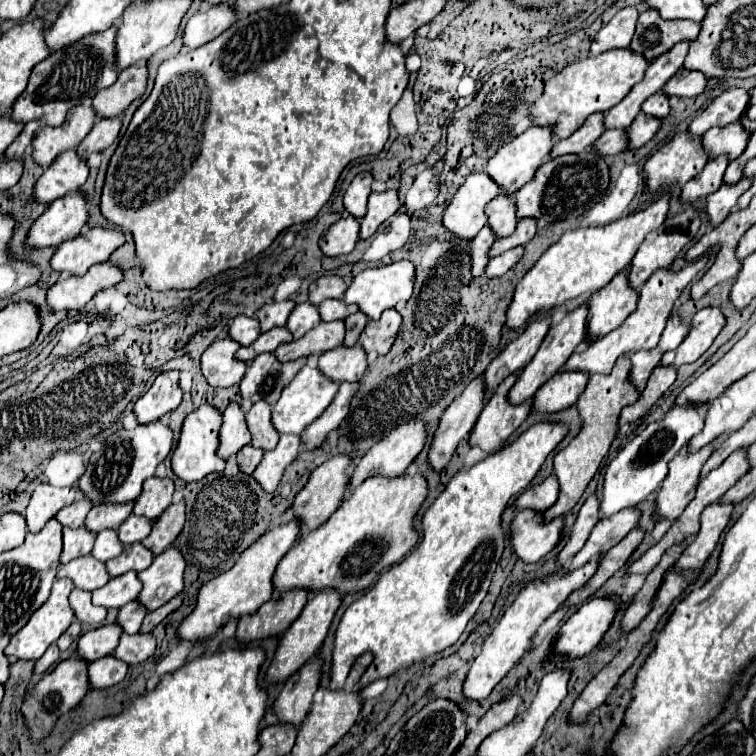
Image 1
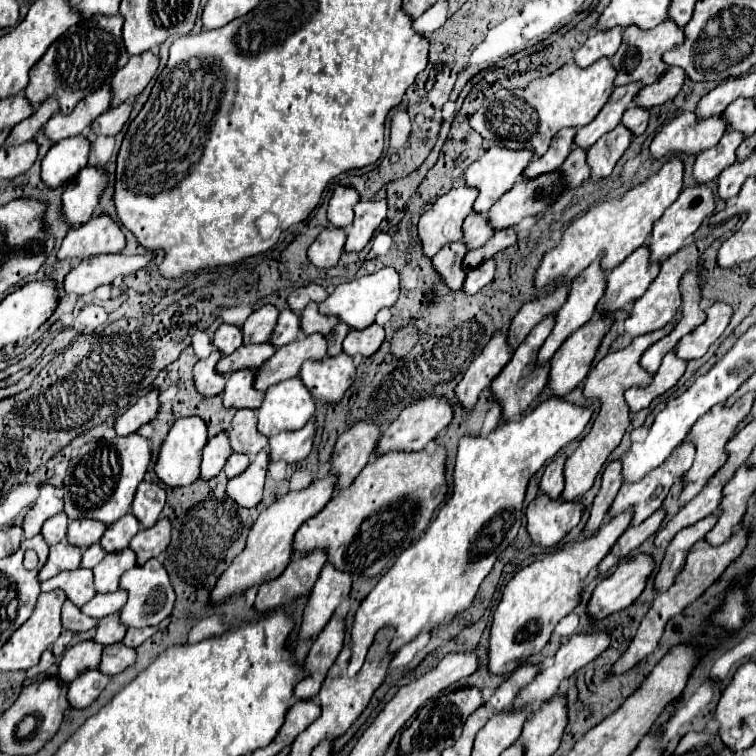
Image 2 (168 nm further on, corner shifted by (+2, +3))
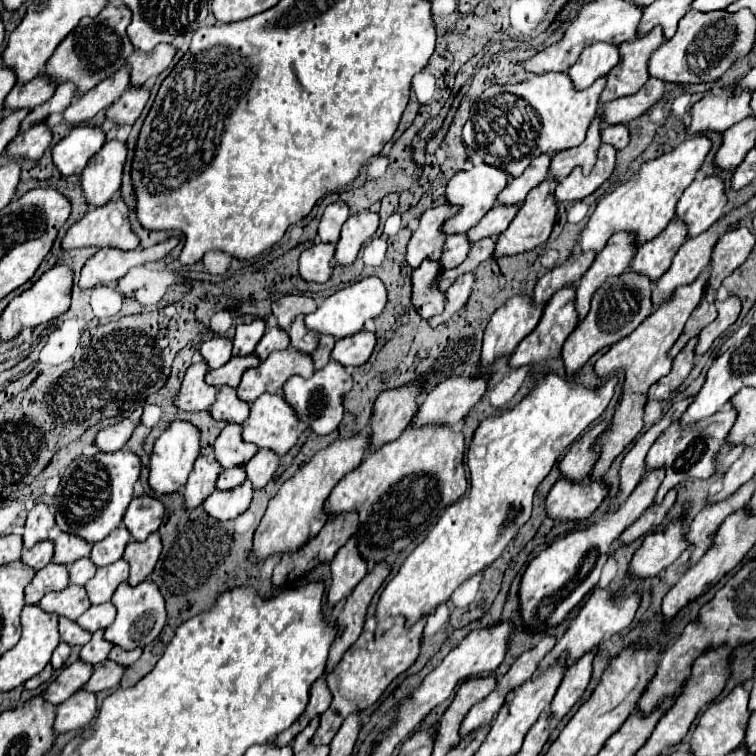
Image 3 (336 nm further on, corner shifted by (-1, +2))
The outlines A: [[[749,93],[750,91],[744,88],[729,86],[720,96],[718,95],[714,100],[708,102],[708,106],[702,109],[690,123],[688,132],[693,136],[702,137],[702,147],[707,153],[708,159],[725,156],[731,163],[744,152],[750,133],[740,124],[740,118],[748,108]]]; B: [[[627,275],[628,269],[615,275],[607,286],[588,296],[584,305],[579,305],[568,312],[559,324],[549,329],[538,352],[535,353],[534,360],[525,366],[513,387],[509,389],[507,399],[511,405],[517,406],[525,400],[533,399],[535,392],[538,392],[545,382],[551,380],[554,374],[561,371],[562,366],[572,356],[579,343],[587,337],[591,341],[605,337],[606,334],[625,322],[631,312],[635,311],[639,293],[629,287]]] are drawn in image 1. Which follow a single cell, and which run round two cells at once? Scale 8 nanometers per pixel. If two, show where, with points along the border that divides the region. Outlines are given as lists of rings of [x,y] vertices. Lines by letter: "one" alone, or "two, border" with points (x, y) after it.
A: two, border (739, 121), (711, 127), (701, 136)
B: two, border (584, 305), (587, 311), (585, 322), (587, 336)

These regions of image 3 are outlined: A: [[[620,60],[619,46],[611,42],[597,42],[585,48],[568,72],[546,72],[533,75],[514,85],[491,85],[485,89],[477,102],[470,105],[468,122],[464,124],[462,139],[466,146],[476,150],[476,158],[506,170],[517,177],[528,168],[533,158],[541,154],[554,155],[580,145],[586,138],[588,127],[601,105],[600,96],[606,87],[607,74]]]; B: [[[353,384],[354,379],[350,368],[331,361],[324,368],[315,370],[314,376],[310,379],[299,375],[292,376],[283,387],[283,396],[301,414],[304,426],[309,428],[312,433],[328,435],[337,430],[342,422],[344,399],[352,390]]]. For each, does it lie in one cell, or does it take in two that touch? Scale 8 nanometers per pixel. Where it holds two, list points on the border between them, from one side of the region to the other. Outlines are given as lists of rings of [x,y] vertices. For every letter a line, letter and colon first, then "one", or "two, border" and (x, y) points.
A: two, border (567, 72), (573, 84), (578, 88), (589, 86), (600, 75), (606, 75)
B: one

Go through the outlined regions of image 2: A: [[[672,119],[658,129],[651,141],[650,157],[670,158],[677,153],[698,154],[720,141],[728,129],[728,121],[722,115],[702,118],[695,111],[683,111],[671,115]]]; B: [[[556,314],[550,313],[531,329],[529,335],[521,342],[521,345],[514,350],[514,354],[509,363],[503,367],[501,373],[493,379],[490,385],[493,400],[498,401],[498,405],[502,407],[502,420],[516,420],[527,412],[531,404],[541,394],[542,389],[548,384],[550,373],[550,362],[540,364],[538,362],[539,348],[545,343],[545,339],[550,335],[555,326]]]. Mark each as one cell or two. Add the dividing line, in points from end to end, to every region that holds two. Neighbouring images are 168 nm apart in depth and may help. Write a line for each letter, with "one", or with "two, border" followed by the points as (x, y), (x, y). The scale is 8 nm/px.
A: one
B: one

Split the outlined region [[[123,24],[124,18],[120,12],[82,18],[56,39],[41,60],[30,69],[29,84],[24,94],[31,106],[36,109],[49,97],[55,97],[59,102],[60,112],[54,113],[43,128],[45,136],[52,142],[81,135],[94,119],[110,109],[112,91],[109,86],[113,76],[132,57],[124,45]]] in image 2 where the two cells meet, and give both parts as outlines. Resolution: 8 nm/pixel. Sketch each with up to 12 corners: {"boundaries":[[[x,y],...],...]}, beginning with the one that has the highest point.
{"boundaries":[[[124,18],[69,27],[29,71],[36,109],[68,114],[132,57]],[[108,86],[54,113],[44,125],[52,142],[81,135],[110,109]]]}

